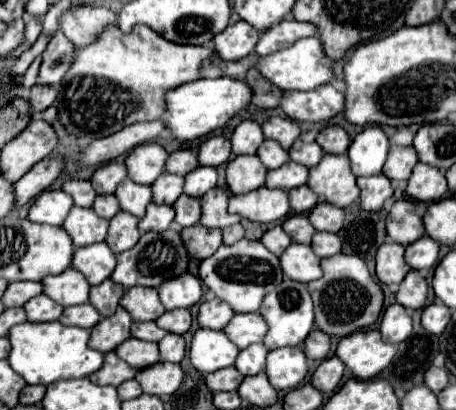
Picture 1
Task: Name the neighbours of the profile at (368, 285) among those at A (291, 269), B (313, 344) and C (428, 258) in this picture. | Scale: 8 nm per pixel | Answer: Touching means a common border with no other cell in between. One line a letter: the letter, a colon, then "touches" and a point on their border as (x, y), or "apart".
A: touches (320, 274)
B: touches (323, 331)
C: apart

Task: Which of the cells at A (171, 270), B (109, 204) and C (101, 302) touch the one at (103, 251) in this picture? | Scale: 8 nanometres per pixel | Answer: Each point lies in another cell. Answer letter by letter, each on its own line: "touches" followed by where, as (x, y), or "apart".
A: touches (114, 268)
B: apart
C: touches (100, 282)

